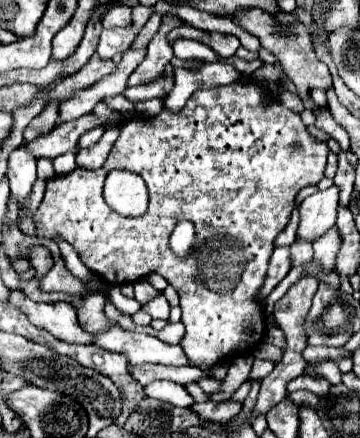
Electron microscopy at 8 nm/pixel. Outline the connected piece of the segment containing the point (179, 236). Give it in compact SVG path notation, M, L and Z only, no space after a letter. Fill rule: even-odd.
M181 221L171 235L171 247L177 247L179 257L185 257L193 251L193 245L195 245L195 227L189 221Z

